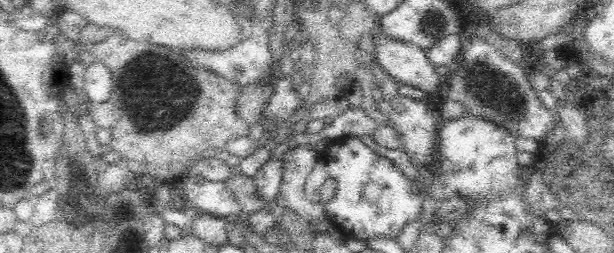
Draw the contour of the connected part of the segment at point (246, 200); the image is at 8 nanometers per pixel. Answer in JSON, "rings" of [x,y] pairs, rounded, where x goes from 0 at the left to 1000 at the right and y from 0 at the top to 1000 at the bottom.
{"rings":[[[388,672],[388,688],[375,700],[368,719],[381,775],[389,794],[394,838],[420,842],[430,830],[440,830],[446,798],[430,791],[420,771],[420,739],[410,700],[401,700]]]}

